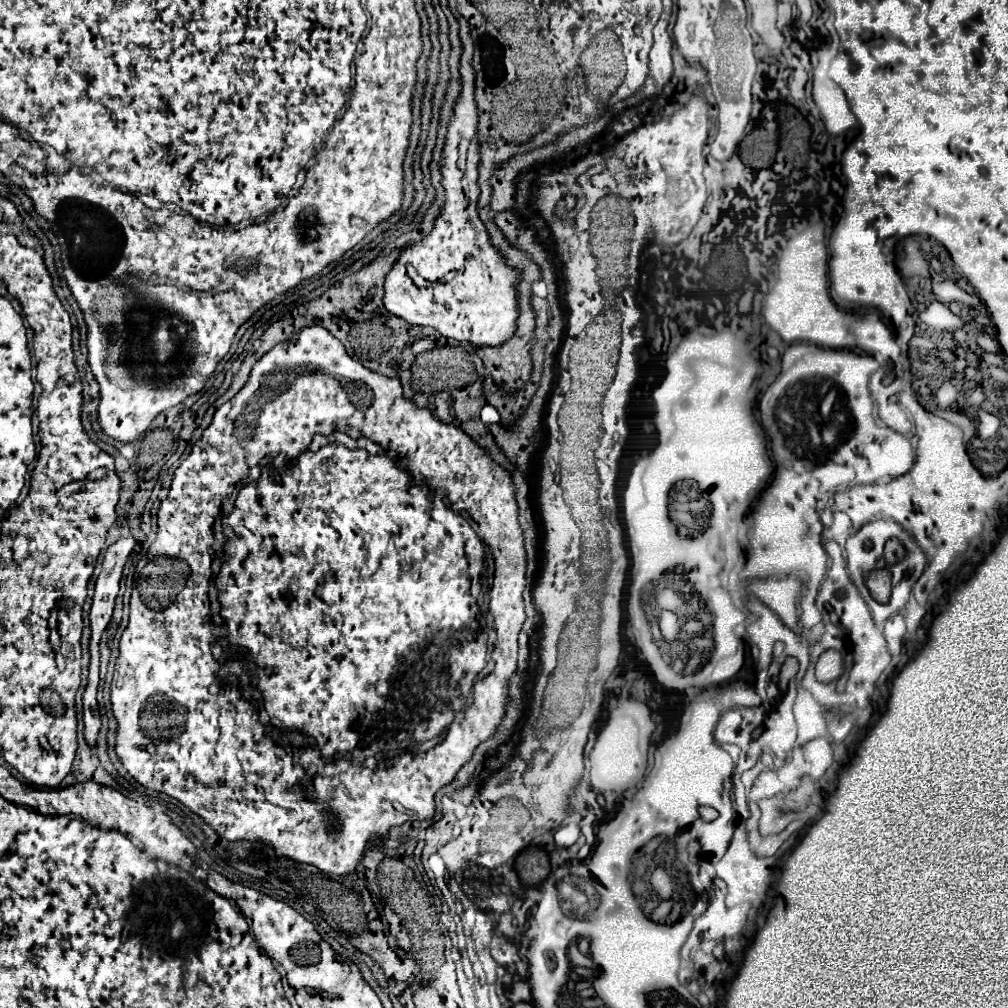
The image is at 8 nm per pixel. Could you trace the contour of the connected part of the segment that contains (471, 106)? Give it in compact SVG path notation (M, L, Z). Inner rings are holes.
M460 19L460 25L466 33L466 43L462 43L462 55L460 55L460 97L454 103L452 117L448 121L448 133L444 139L444 149L442 149L442 159L440 159L440 175L442 175L442 187L446 191L446 201L440 209L440 215L436 217L432 229L414 245L406 247L398 261L392 265L390 273L386 275L384 281L384 307L396 315L402 317L404 321L412 325L428 325L438 329L444 337L448 339L458 339L458 341L468 341L470 345L488 345L496 347L502 341L506 341L514 329L516 329L516 295L514 295L514 283L518 275L508 269L502 261L502 255L492 249L488 243L488 235L484 225L478 219L476 213L476 199L480 195L480 189L476 185L478 179L478 139L474 137L476 133L476 103L472 101L472 55L474 45L470 43L470 27L466 19ZM406 263L412 263L418 273L428 279L432 285L430 287L416 287L412 279L406 275Z

